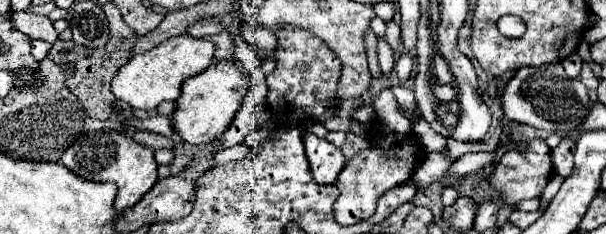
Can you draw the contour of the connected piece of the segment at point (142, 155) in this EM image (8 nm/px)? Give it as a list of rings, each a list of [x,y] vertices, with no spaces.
[[[89,131],[81,135],[63,155],[61,163],[71,169],[75,175],[91,181],[113,181],[117,183],[117,211],[125,211],[133,207],[155,183],[157,183],[157,161],[153,157],[153,149],[137,143],[135,139],[123,135],[121,131]]]

